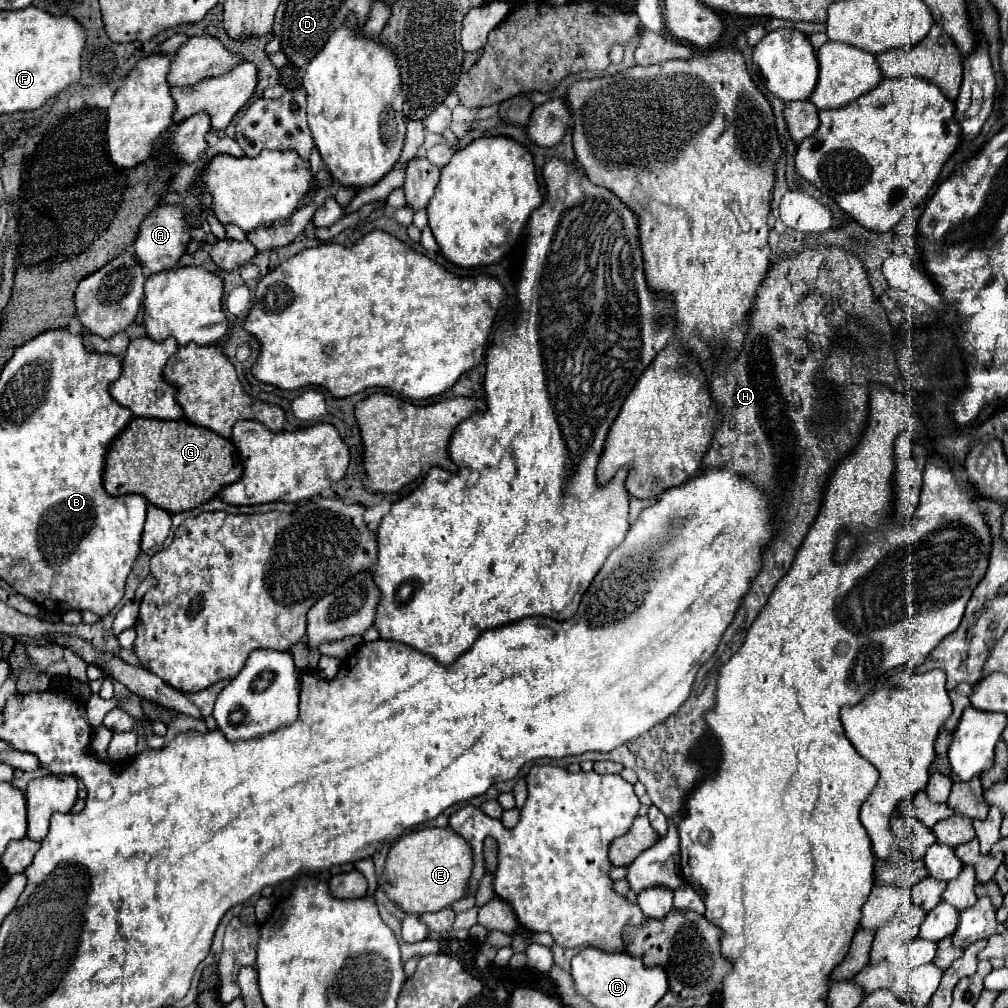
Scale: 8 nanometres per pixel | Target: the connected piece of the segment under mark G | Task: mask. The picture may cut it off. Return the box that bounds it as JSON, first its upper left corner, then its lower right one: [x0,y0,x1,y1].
[104,418,242,514]

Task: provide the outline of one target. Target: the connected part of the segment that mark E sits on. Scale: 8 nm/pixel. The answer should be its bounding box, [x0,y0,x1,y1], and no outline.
[378,828,472,914]

